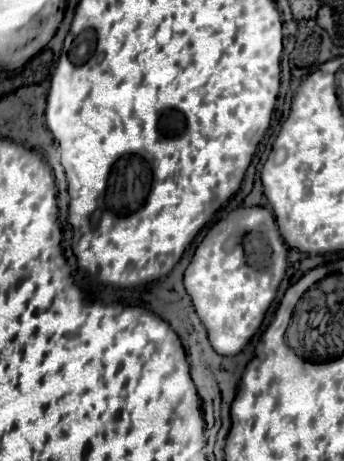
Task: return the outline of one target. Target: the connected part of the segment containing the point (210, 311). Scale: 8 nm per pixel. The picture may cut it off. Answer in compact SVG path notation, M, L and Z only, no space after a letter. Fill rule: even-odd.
M238 207L210 227L206 237L194 251L192 263L184 271L184 287L192 299L192 305L208 329L208 339L216 353L236 355L240 353L252 335L262 325L262 319L276 297L278 285L286 271L286 245L278 235L276 219L266 207ZM244 231L260 231L268 237L272 247L270 259L258 269L246 265L244 251L240 247Z

